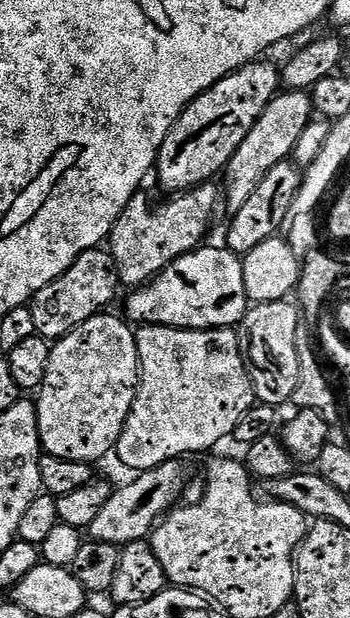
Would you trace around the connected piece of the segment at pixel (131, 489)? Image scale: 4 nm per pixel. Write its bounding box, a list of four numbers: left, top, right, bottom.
[89,460,186,544]

